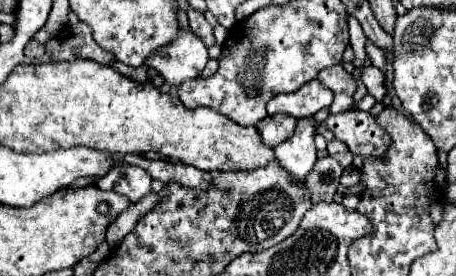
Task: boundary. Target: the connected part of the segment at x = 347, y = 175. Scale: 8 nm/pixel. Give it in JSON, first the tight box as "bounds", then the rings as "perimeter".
{"bounds":[340,165,361,187],"perimeter":[[[352,165],[344,169],[340,178],[340,183],[345,187],[354,186],[360,181],[361,171]]]}

